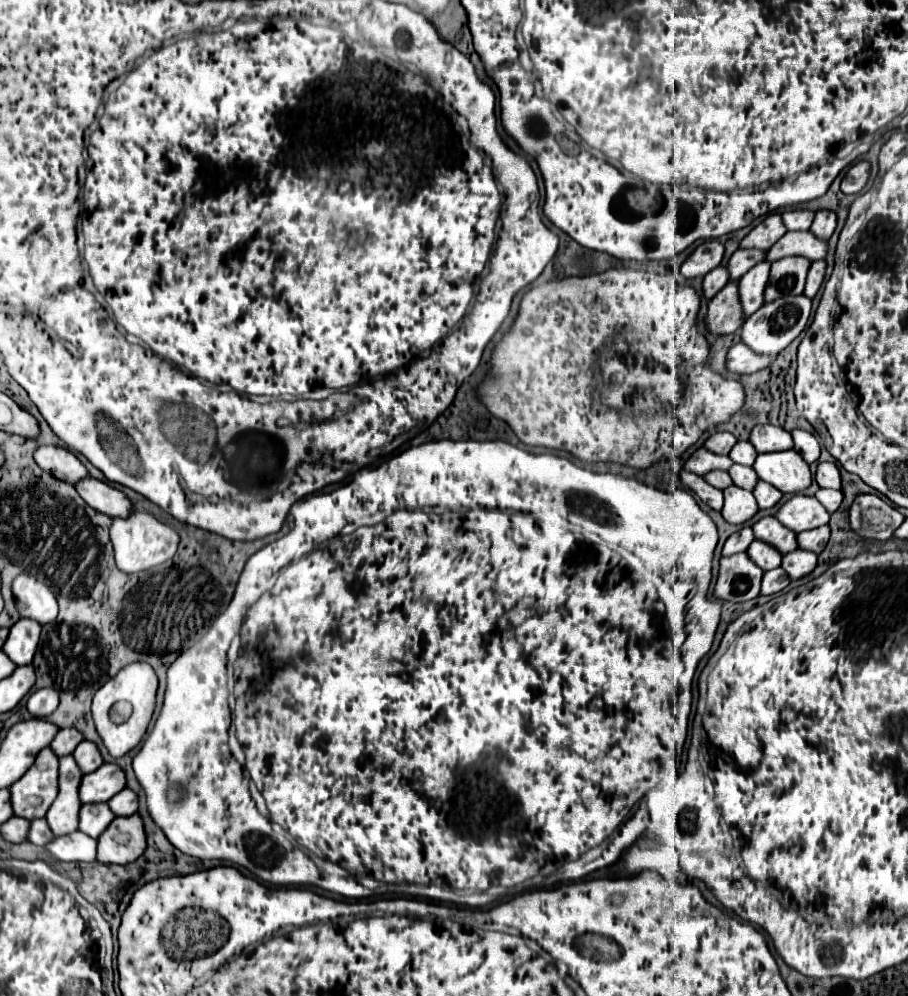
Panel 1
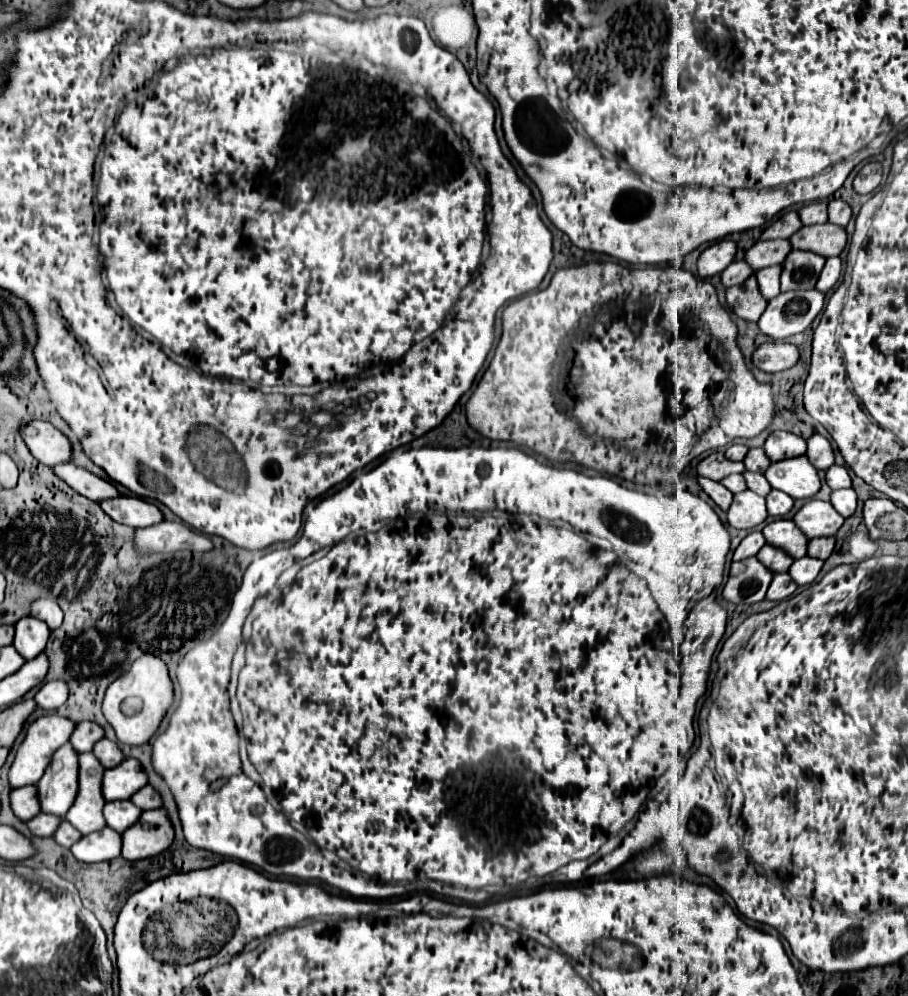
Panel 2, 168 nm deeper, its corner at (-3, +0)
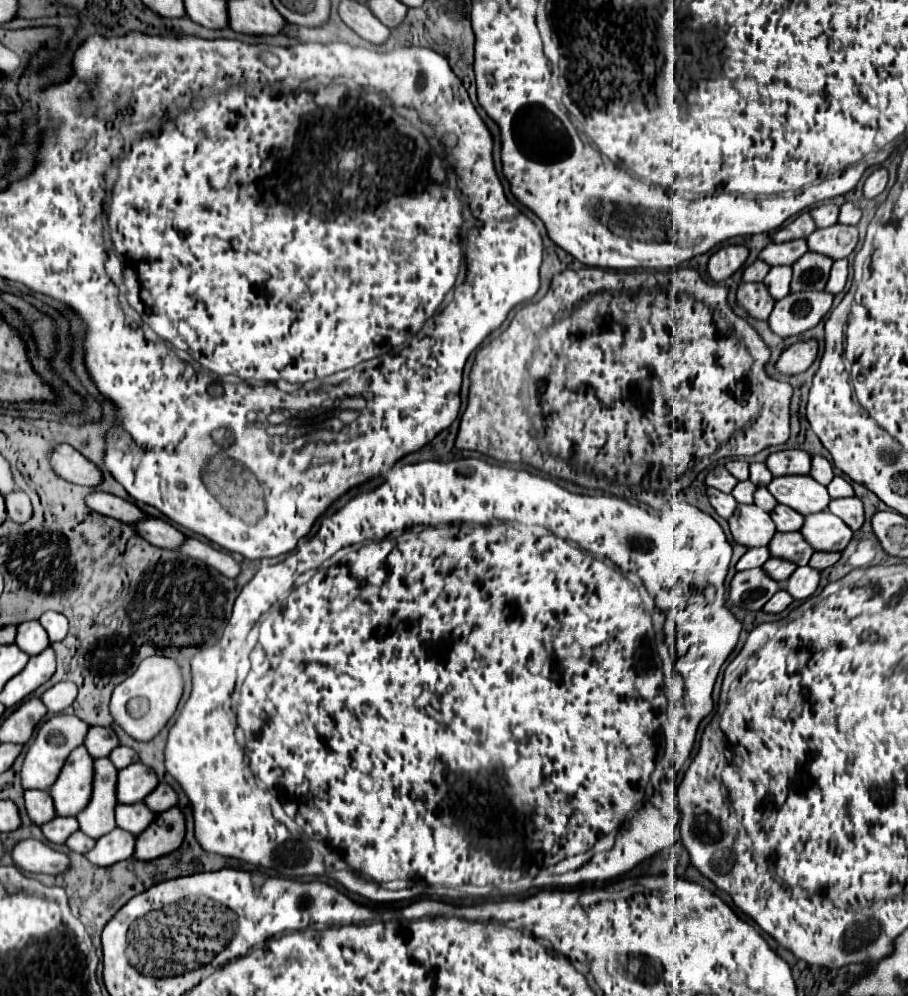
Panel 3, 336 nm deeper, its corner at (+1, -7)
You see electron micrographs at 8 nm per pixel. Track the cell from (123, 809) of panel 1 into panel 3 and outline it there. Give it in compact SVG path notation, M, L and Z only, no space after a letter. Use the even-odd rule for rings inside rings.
M159 783L157 789L145 797L145 803L151 811L161 813L161 811L167 811L167 809L177 805L177 793L167 783ZM167 799L169 799L169 805L167 805Z

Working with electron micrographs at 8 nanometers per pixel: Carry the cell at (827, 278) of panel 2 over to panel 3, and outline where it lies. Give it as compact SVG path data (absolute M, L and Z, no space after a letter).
M847 259L835 261L825 289L827 289L829 293L833 293L833 295L841 293L841 291L843 291L843 287L845 287L845 283L847 283L847 277L849 277L849 263L847 263Z

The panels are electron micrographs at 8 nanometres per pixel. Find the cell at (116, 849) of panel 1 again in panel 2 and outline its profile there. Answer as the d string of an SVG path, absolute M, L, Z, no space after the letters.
M163 808L147 810L123 834L121 856L125 860L143 860L157 856L173 842L173 828Z

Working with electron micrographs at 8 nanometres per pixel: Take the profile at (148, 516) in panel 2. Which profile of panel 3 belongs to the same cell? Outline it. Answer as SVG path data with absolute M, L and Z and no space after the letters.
M155 517L135 523L133 527L145 541L149 541L151 545L161 547L161 549L179 549L183 545L183 541L187 539L179 529L175 529L173 525L169 525L161 519L155 519Z

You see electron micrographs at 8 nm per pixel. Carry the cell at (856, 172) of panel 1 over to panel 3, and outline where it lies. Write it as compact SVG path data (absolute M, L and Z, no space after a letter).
M885 167L875 169L875 171L867 177L867 181L865 181L865 185L863 185L863 195L865 195L867 199L877 197L877 195L883 193L883 189L887 187L887 179L889 179L889 175L887 175L887 169L885 169Z

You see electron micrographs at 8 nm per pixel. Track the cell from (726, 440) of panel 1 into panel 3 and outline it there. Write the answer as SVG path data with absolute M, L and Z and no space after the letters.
M743 459L729 461L725 467L727 467L727 471L729 471L733 477L737 477L739 481L749 479L749 463L747 463L747 461L743 461Z

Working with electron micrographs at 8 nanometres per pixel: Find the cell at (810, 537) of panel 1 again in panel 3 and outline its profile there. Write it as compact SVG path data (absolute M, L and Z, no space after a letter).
M815 553L809 561L809 567L817 569L817 571L823 571L823 569L835 565L839 561L839 557L841 557L839 553Z

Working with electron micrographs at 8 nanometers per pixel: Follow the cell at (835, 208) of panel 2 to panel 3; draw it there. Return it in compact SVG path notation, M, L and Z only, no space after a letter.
M843 203L841 205L841 213L839 213L839 223L845 225L857 225L861 219L861 209L855 203Z

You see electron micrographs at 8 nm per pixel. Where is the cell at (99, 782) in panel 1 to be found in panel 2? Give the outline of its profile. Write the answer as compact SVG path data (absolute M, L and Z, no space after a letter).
M127 758L119 766L105 770L101 790L105 802L129 800L131 794L135 794L145 784L147 784L147 776L141 770L141 764L133 758Z

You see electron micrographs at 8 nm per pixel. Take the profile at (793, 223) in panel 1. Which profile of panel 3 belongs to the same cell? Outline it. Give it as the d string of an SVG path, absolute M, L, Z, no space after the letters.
M833 203L819 205L819 207L811 209L811 215L815 217L815 223L817 223L819 227L835 225L835 223L837 223L837 217L839 217L839 205L833 205Z

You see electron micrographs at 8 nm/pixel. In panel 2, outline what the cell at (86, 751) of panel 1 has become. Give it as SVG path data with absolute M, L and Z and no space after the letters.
M101 738L95 746L93 746L93 754L95 758L99 758L103 768L113 768L123 760L123 754L119 750L119 746L107 738Z

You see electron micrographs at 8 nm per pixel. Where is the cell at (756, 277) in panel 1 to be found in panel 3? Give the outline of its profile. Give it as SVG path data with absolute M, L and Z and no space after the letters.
M773 267L767 277L765 277L765 285L769 289L769 293L775 299L783 299L785 295L789 295L789 285L791 285L791 275L793 269L791 267Z

